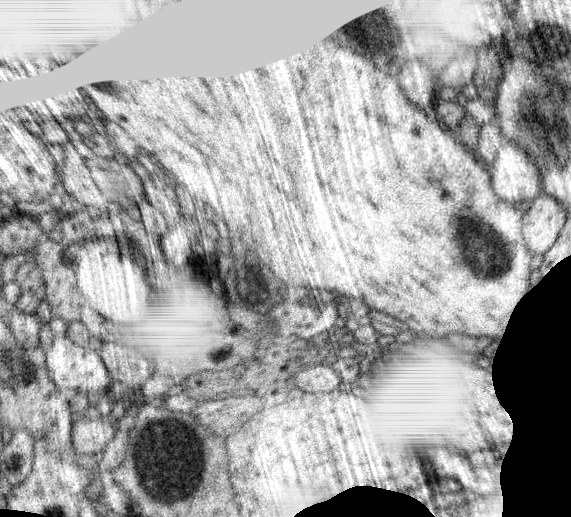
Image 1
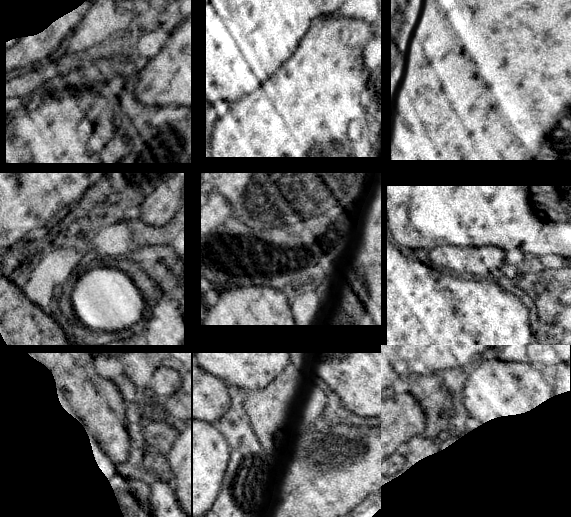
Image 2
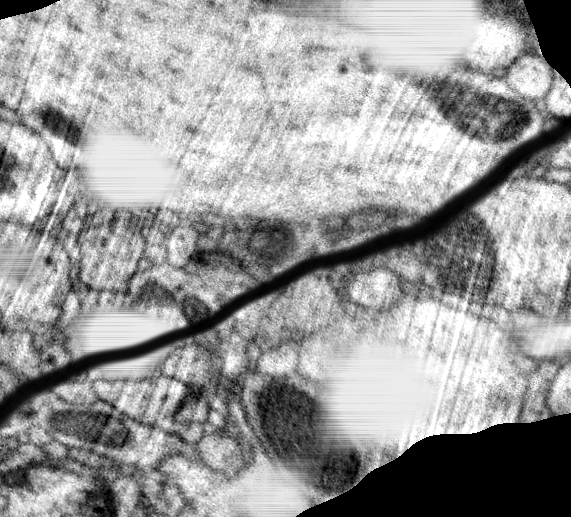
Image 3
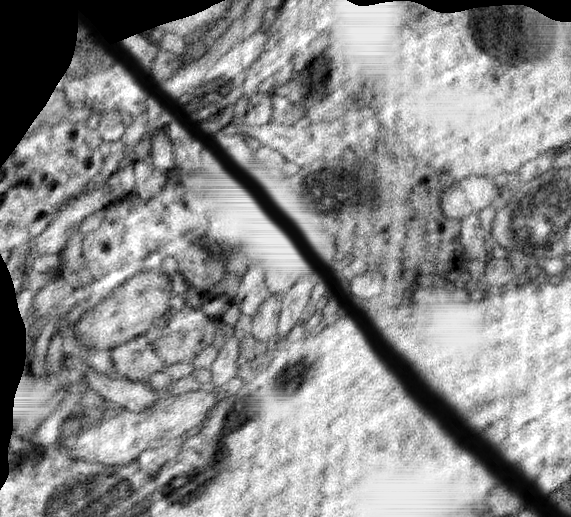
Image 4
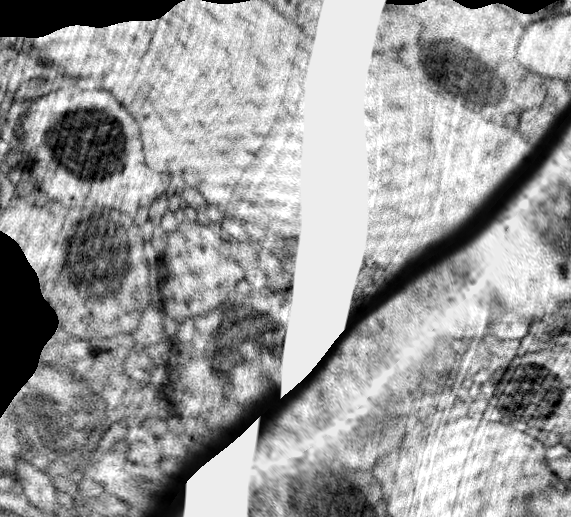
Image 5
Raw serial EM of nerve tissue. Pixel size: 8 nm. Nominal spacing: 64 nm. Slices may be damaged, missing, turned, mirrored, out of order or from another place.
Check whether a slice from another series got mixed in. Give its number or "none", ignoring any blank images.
2

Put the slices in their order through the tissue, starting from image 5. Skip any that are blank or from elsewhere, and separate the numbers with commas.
5, 3, 1, 4

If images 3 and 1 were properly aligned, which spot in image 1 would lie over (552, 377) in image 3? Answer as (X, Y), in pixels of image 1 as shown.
(429, 494)

